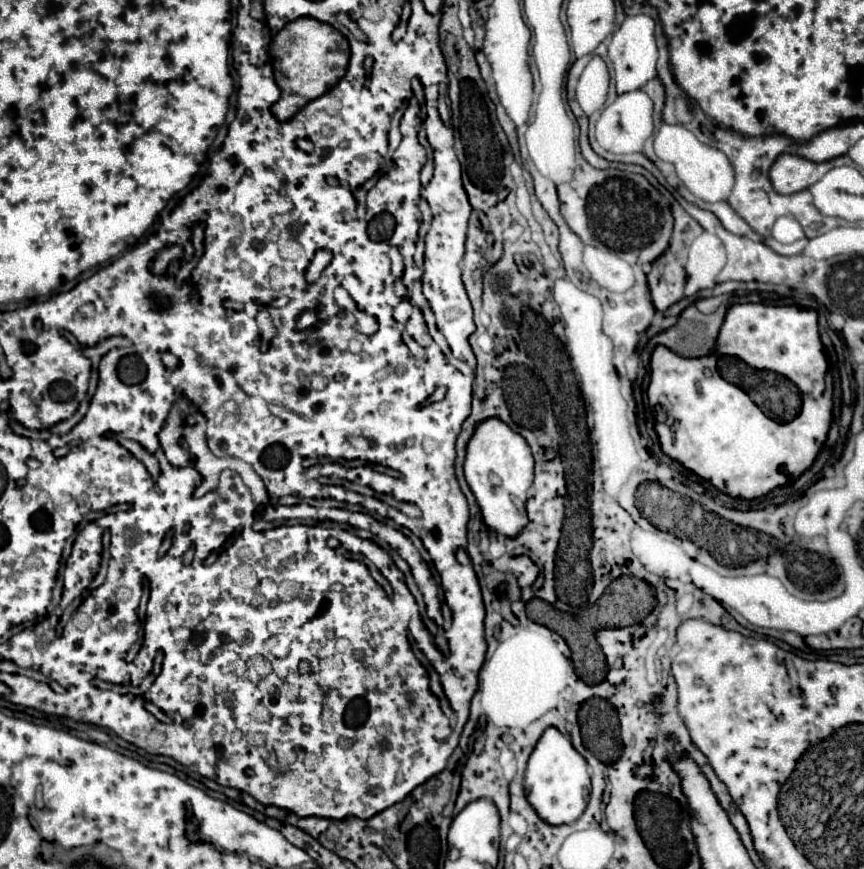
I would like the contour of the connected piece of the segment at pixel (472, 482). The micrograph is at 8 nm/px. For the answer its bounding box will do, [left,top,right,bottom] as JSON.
[465,417,533,537]

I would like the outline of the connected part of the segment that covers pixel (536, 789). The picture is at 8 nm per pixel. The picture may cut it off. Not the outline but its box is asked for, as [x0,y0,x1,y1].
[525,727,591,825]

